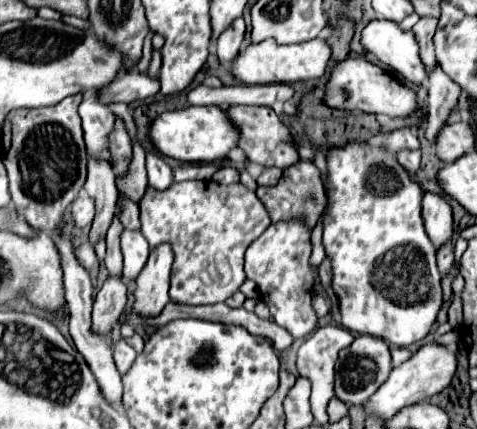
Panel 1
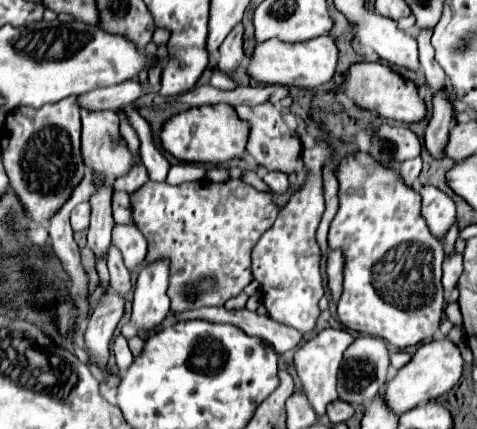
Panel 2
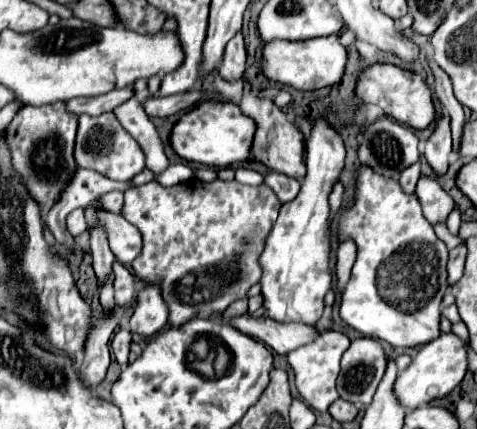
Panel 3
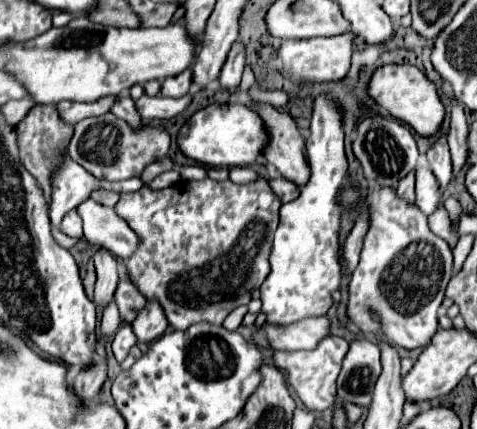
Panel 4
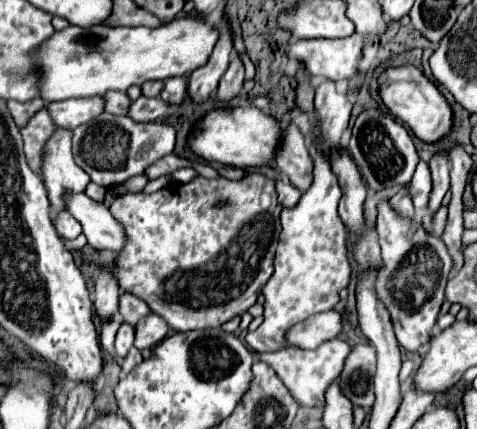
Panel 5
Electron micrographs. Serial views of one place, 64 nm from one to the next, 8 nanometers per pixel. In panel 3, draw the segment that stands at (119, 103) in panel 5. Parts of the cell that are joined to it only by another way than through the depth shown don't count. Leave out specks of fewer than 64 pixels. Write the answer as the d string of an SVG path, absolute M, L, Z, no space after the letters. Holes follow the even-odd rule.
M134 96L132 100L120 104L120 108L116 108L114 114L120 120L120 124L124 126L124 130L140 144L140 148L146 156L146 168L152 170L154 176L162 174L170 162L164 154L158 132L156 132L154 124L150 122L150 118L146 116L138 98Z

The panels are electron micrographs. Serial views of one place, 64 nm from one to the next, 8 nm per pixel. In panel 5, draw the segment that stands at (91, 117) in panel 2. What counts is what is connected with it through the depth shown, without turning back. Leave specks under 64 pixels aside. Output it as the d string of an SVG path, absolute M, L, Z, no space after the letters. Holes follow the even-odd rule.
M104 112L96 120L72 130L72 154L76 164L92 178L92 182L114 188L136 174L144 174L150 164L172 154L174 140L176 132L168 124L140 124L128 116L112 116Z

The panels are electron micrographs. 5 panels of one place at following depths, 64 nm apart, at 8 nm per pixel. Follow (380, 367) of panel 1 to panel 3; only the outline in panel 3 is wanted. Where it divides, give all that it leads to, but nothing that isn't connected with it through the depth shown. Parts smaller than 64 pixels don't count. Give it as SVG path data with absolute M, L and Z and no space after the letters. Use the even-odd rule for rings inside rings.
M356 338L342 356L338 394L356 406L368 406L386 372L388 354L374 338Z

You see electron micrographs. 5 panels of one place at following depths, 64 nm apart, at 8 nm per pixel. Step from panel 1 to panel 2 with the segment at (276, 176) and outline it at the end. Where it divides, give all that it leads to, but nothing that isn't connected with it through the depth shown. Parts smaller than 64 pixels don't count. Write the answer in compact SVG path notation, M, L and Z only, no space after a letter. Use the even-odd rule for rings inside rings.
M268 172L262 178L274 192L284 192L284 188L288 188L288 176L284 172Z

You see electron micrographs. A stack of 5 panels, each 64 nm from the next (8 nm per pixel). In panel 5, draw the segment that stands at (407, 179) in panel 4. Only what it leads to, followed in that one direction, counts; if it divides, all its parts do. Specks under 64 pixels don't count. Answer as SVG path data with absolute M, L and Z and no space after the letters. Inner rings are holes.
M408 186L400 188L392 198L392 206L402 214L402 216L414 216L414 206L412 206L412 198L408 192Z

